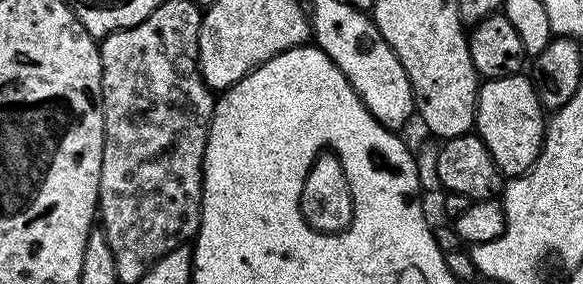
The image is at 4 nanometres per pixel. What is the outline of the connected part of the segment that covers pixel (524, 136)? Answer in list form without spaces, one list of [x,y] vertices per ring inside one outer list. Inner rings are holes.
[[[523,72],[509,77],[485,80],[476,97],[476,136],[486,143],[486,151],[494,159],[505,178],[520,177],[535,165],[544,146],[546,110],[531,76]]]

